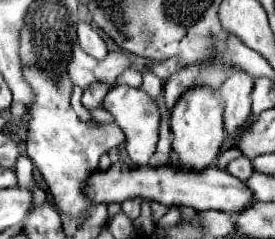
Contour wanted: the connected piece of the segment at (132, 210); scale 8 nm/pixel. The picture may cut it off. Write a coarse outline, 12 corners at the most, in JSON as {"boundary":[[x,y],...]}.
{"boundary":[[140,198],[122,202],[122,210],[136,220],[140,216]]}

